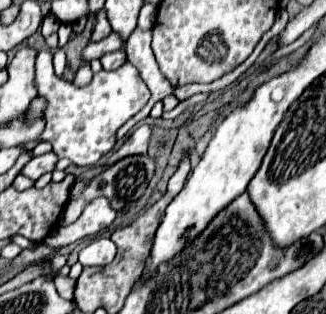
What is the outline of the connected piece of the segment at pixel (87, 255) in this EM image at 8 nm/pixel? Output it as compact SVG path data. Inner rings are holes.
M94 238L80 250L80 264L82 266L104 266L110 264L116 256L116 246L110 238Z

